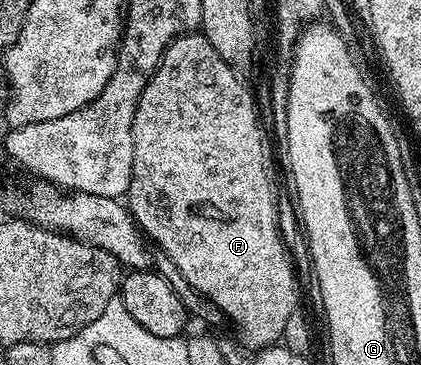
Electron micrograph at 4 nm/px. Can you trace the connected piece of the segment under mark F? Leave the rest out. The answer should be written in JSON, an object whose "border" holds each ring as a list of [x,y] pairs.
{"border":[[[185,33],[185,34],[183,34],[183,35],[179,35],[179,37],[178,37],[178,38],[177,38],[177,39],[176,39],[176,40],[174,40],[174,41],[173,41],[173,43],[172,43],[172,44],[171,44],[171,45],[170,45],[170,46],[168,46],[168,48],[167,48],[167,49],[165,49],[165,51],[164,51],[164,56],[163,56],[163,57],[161,57],[161,58],[160,58],[160,63],[159,63],[159,65],[157,65],[157,67],[156,67],[156,72],[154,72],[154,74],[152,74],[152,76],[151,76],[151,77],[150,77],[150,81],[149,81],[149,82],[148,82],[148,84],[147,84],[147,85],[146,85],[146,89],[142,89],[142,97],[141,97],[141,98],[140,98],[140,100],[139,100],[139,101],[138,101],[138,109],[137,109],[137,110],[136,110],[136,112],[135,112],[135,113],[134,113],[134,125],[133,125],[133,126],[132,126],[132,140],[133,140],[133,141],[134,141],[134,165],[133,165],[133,166],[132,166],[132,176],[131,176],[131,177],[130,177],[130,185],[129,185],[129,186],[128,186],[128,194],[127,194],[127,196],[126,196],[126,206],[127,206],[127,208],[128,208],[128,209],[129,209],[129,210],[130,210],[130,212],[131,212],[131,215],[132,215],[132,216],[133,216],[133,218],[134,218],[134,219],[135,219],[135,221],[136,221],[136,224],[137,224],[137,226],[138,226],[138,227],[139,227],[139,228],[140,228],[140,230],[141,230],[141,231],[142,231],[142,232],[143,232],[143,234],[144,234],[144,235],[145,235],[145,236],[147,236],[147,238],[148,238],[148,239],[149,239],[149,240],[151,240],[151,238],[152,238],[152,239],[153,239],[153,241],[154,241],[154,242],[156,242],[156,243],[157,243],[157,245],[158,245],[158,246],[160,246],[160,247],[157,247],[157,248],[159,248],[159,250],[160,250],[160,251],[161,251],[161,252],[163,252],[163,254],[166,254],[166,255],[168,255],[168,256],[169,256],[169,257],[170,257],[170,261],[174,261],[174,265],[178,265],[178,270],[180,270],[180,271],[181,271],[181,272],[182,272],[182,277],[186,277],[186,281],[187,281],[187,282],[188,282],[188,283],[189,283],[189,285],[190,285],[190,286],[192,286],[192,287],[193,287],[193,288],[194,288],[194,289],[196,289],[196,290],[198,290],[198,291],[200,291],[200,293],[201,293],[201,294],[202,294],[202,295],[204,295],[204,296],[205,296],[205,298],[207,298],[207,299],[209,299],[209,300],[210,300],[210,302],[211,302],[211,303],[212,303],[212,304],[214,304],[214,305],[215,305],[215,306],[216,306],[216,309],[217,309],[217,311],[219,311],[219,312],[220,312],[220,314],[221,314],[221,316],[223,316],[223,318],[224,318],[224,319],[225,319],[225,320],[227,320],[227,319],[229,319],[229,321],[230,321],[230,322],[232,322],[232,323],[233,323],[233,325],[234,325],[234,326],[236,326],[236,331],[237,331],[237,333],[238,333],[238,334],[240,334],[240,337],[238,337],[238,339],[239,339],[239,342],[240,342],[240,343],[241,343],[241,344],[243,344],[243,346],[244,346],[244,347],[246,347],[246,348],[249,348],[249,349],[259,349],[259,348],[265,348],[265,347],[270,347],[270,346],[273,346],[273,344],[275,344],[275,343],[276,343],[276,342],[277,342],[277,341],[280,341],[280,340],[283,340],[283,337],[284,337],[284,330],[285,330],[285,329],[286,329],[286,320],[287,320],[287,319],[289,319],[289,317],[290,317],[290,313],[294,313],[294,312],[295,312],[295,311],[296,311],[296,310],[297,310],[297,309],[298,309],[298,303],[296,303],[296,275],[295,275],[295,273],[294,273],[294,272],[292,272],[292,259],[291,259],[291,257],[290,257],[290,256],[288,256],[288,247],[287,247],[287,245],[286,245],[286,244],[284,244],[284,239],[283,239],[283,237],[282,237],[282,236],[280,236],[280,219],[279,219],[279,217],[278,217],[278,216],[276,216],[276,187],[275,187],[275,185],[274,185],[274,184],[272,184],[272,147],[271,147],[271,145],[270,145],[270,144],[268,144],[268,135],[269,135],[269,132],[268,132],[268,131],[267,131],[267,130],[266,130],[266,127],[265,127],[265,131],[266,131],[266,132],[264,132],[264,127],[263,127],[263,125],[262,125],[262,124],[260,124],[260,115],[259,115],[259,113],[258,113],[258,112],[256,112],[256,103],[255,103],[255,101],[254,101],[254,100],[252,100],[252,95],[251,95],[251,93],[250,93],[250,92],[248,92],[248,91],[247,91],[247,89],[246,89],[246,88],[244,88],[244,83],[243,83],[243,81],[242,81],[242,80],[240,80],[240,79],[239,79],[239,77],[238,77],[238,76],[236,76],[236,75],[239,75],[239,74],[238,74],[238,71],[237,71],[237,68],[235,68],[235,67],[231,67],[231,65],[229,65],[229,63],[227,63],[227,62],[226,62],[226,61],[222,61],[222,57],[218,57],[218,49],[214,49],[214,45],[210,45],[210,41],[209,41],[209,40],[208,40],[208,38],[207,38],[207,37],[205,37],[205,35],[204,35],[204,34],[202,34],[202,33]]]}

